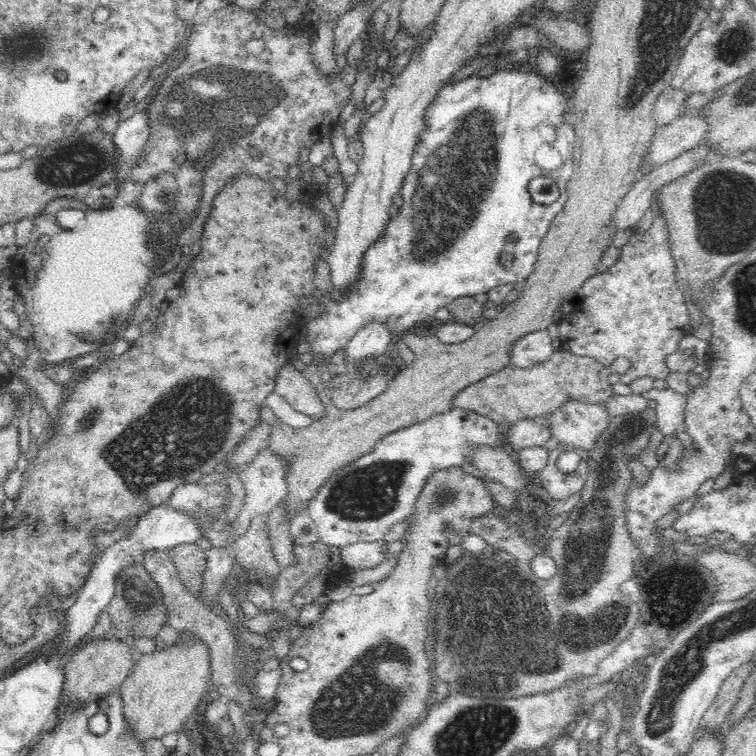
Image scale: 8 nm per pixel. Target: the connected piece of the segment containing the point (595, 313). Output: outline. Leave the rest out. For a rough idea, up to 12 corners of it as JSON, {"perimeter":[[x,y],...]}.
{"perimeter":[[658,214],[592,275],[562,347],[666,380],[691,322]]}

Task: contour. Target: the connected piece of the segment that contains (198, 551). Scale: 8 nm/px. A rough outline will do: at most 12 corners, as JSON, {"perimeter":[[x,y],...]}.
{"perimeter":[[194,542],[168,550],[193,597],[204,588],[207,553]]}

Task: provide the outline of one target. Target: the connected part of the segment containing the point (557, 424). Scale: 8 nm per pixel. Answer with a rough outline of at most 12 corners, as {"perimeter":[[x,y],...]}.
{"perimeter":[[568,399],[541,421],[588,451],[609,426],[605,403]]}

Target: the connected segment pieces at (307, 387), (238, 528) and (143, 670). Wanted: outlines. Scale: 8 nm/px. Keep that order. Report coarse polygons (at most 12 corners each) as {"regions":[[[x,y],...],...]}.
{"regions":[[[294,365],[277,370],[275,391],[318,420],[325,406]],[[269,447],[238,474],[245,499],[233,540],[267,516],[289,489],[287,460]],[[201,639],[142,655],[120,688],[128,731],[185,729],[211,689]]]}

